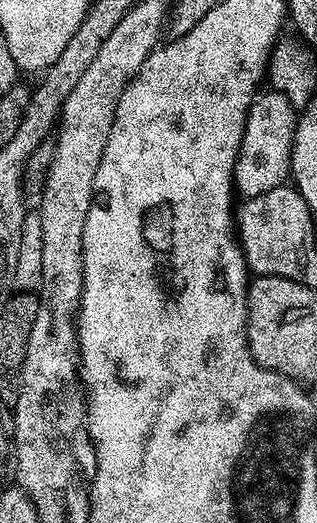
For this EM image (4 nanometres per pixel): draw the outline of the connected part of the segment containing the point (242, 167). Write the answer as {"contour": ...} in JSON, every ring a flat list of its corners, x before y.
{"contour":[[270,89,256,94,247,110,243,140,235,158,233,187,238,194,240,191,243,199,261,197,261,193,269,193,269,189,277,189,288,182,296,122,297,108,289,105,284,95]]}

